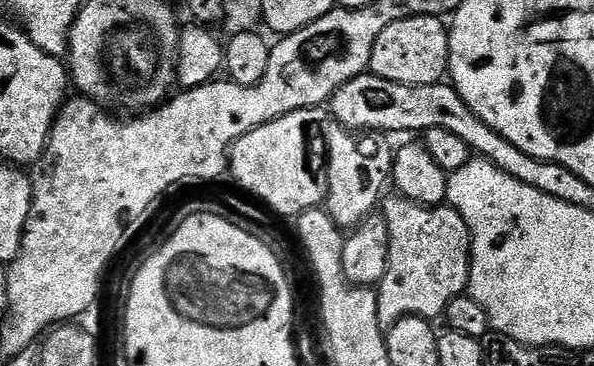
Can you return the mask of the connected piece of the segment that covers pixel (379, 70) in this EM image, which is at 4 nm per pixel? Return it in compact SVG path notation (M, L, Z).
M440 17L399 19L375 39L368 72L404 85L436 85L446 76L449 67L449 30Z

